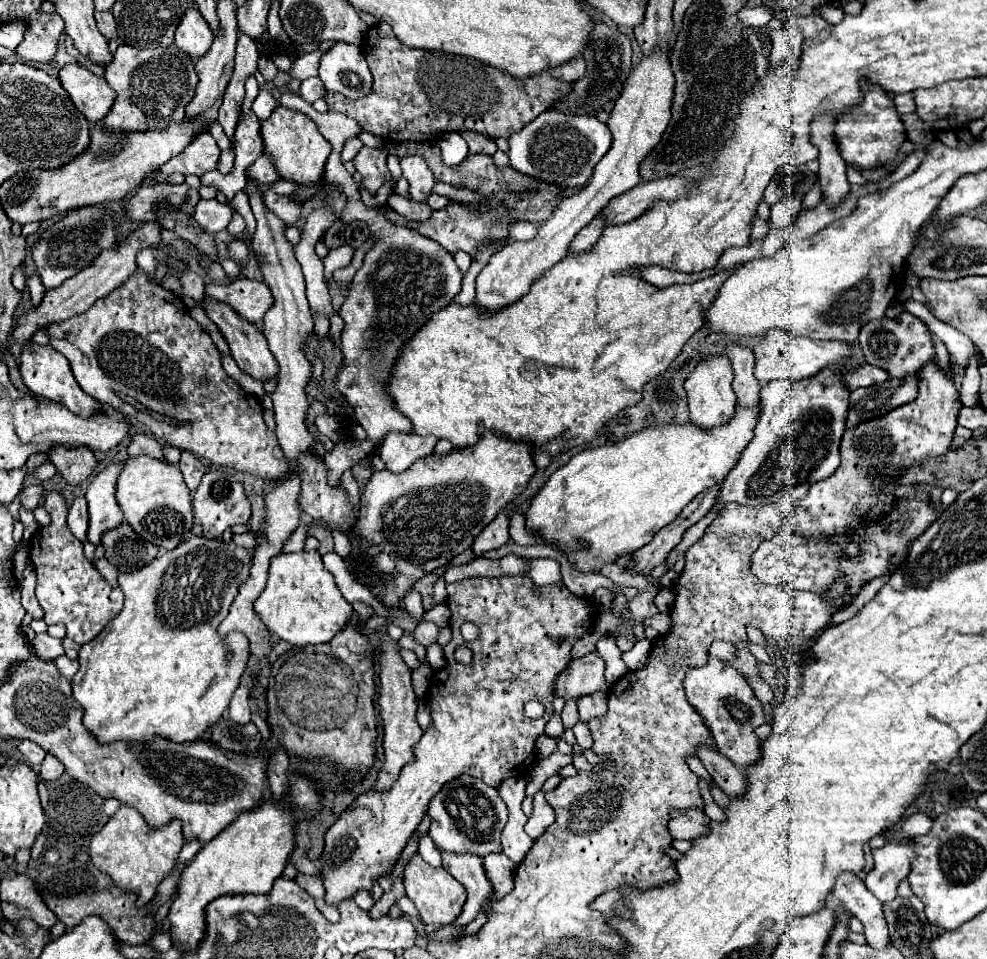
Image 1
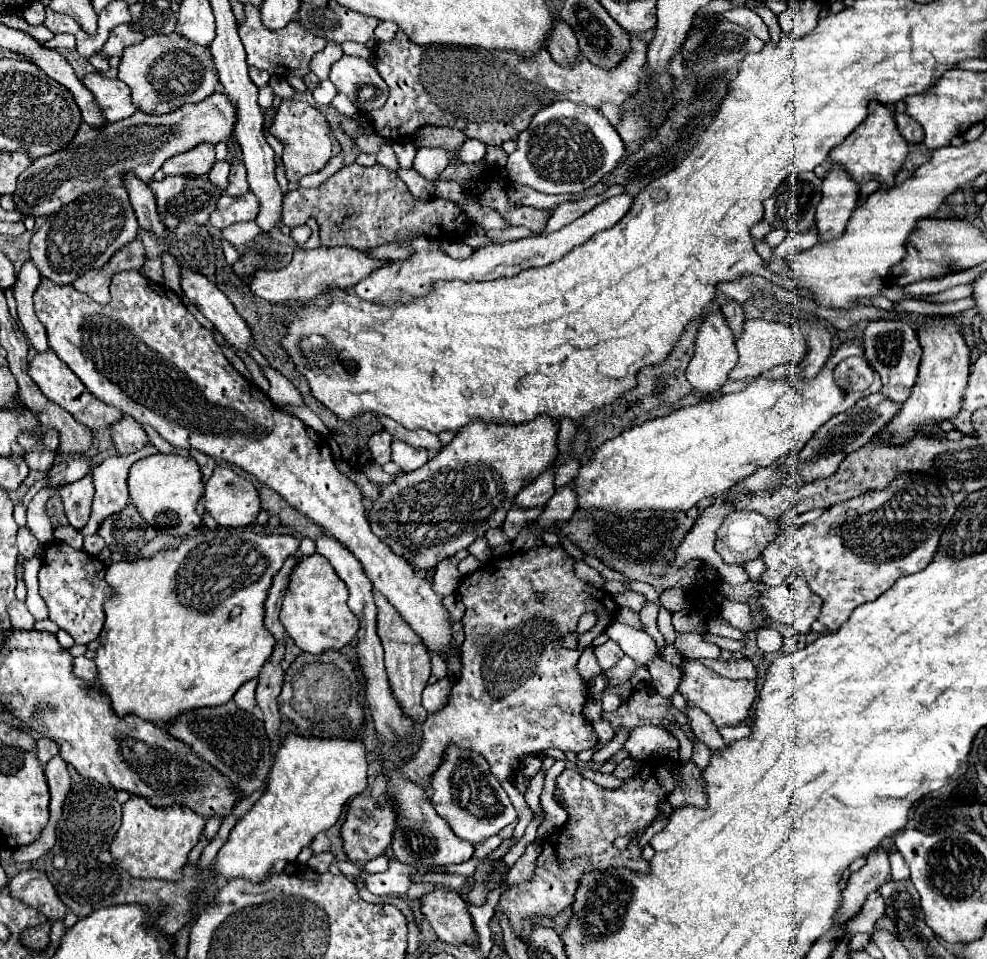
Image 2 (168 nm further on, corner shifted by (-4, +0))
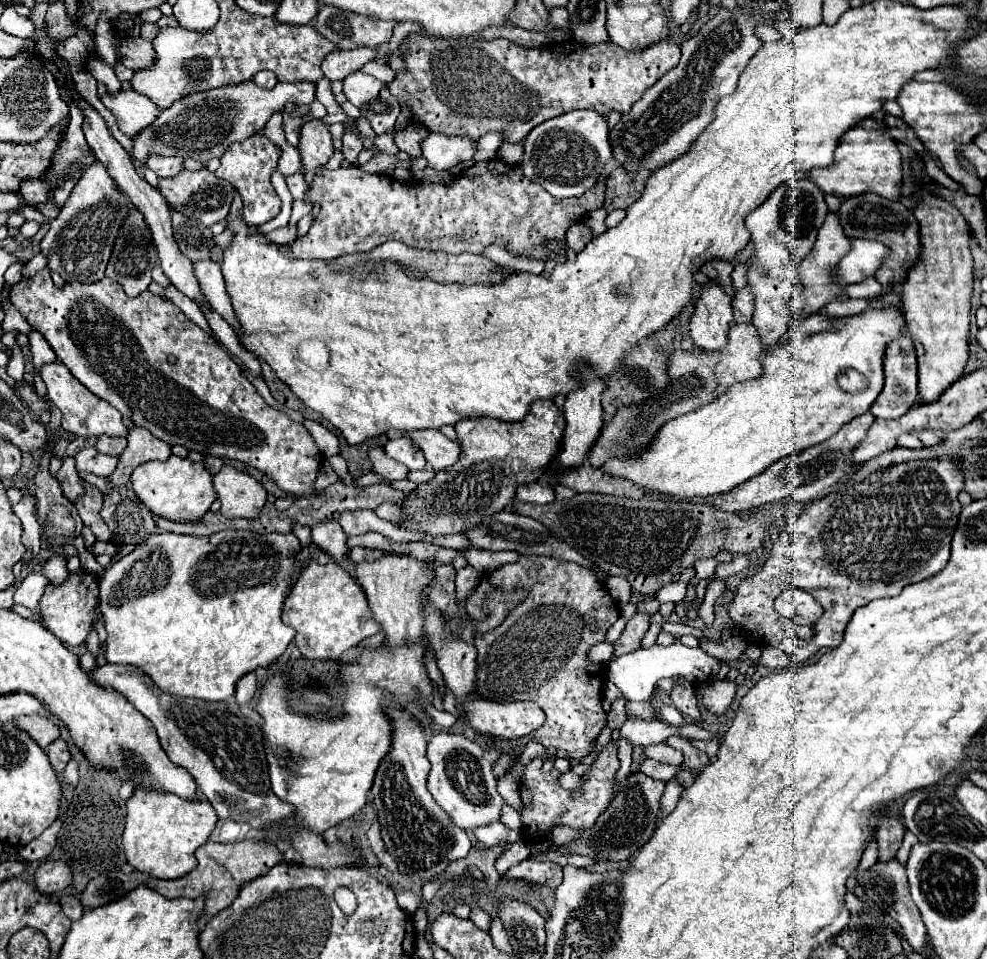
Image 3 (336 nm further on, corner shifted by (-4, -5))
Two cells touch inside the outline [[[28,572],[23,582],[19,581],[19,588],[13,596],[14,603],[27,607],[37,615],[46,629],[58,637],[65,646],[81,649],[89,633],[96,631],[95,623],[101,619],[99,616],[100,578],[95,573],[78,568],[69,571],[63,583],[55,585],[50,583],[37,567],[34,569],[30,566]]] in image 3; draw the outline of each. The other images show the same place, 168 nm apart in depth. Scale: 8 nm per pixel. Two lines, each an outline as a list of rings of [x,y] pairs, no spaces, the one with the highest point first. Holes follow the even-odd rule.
[[[30,566],[29,573],[23,582],[19,581],[19,588],[15,591],[13,599],[16,605],[27,607],[32,613],[39,617],[42,622],[42,614],[40,610],[40,598],[43,597],[45,586],[50,582],[43,575],[39,568]]]
[[[78,568],[78,570],[69,571],[63,583],[55,585],[49,582],[45,586],[39,603],[42,624],[65,646],[81,649],[89,633],[96,631],[95,623],[101,619],[99,616],[99,582],[100,578],[95,573]]]

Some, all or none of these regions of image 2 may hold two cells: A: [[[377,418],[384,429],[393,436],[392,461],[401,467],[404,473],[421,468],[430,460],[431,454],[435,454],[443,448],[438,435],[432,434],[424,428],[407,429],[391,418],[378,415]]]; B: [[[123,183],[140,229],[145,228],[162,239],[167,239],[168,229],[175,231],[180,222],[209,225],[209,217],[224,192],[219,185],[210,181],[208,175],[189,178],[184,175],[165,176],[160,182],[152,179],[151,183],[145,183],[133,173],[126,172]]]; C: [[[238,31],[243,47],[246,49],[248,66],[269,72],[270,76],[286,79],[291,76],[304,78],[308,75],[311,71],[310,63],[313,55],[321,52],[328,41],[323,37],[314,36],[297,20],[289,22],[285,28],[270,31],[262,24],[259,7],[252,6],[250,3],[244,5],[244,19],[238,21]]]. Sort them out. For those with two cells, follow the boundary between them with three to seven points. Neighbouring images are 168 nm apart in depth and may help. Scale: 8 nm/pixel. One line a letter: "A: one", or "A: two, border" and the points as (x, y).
A: two, border (393, 439), (400, 439), (413, 446), (424, 447), (431, 453)
B: two, border (150, 183), (149, 186), (155, 196), (158, 213), (168, 228)
C: one

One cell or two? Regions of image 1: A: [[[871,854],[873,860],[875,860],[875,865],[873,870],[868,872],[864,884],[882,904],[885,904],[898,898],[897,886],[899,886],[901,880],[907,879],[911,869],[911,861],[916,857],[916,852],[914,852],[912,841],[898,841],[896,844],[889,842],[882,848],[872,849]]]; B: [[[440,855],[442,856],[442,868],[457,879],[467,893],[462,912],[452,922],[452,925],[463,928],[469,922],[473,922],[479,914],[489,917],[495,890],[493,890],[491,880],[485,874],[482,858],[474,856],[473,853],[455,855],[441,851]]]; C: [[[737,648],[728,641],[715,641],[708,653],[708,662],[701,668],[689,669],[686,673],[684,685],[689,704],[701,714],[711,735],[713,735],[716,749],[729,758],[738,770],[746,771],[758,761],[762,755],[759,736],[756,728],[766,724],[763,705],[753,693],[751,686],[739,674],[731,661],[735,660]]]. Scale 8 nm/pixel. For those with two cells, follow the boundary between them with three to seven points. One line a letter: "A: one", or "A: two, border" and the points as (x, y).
A: one
B: one
C: one

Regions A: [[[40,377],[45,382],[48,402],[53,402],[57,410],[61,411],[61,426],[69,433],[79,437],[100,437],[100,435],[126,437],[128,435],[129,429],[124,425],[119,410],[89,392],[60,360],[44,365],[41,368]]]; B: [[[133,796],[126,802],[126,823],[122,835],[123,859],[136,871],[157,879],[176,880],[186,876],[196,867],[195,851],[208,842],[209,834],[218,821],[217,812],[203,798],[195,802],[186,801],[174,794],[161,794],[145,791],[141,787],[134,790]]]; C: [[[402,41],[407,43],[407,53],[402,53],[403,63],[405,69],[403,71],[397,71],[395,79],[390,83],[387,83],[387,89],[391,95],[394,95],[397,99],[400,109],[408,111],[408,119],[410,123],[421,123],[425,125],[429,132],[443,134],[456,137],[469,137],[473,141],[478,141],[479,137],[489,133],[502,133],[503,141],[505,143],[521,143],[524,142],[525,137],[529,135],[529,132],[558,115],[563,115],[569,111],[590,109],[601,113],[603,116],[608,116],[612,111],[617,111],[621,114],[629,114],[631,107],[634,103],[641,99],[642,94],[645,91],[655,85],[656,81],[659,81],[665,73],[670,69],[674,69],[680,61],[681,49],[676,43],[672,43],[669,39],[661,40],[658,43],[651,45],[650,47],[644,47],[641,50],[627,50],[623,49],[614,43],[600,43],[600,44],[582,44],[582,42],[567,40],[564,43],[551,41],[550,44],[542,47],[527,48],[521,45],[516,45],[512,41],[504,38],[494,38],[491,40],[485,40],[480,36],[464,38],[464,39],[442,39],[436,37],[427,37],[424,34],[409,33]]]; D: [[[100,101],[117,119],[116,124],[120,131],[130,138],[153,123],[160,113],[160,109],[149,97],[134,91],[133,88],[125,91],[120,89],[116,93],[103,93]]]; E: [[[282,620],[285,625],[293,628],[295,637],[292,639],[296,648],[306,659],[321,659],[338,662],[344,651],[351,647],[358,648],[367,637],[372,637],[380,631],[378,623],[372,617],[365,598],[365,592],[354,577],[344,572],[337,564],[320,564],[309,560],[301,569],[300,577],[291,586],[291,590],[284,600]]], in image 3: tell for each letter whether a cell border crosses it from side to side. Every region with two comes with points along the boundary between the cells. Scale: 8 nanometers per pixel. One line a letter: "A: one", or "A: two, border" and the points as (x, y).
A: one
B: one
C: one
D: one
E: one

